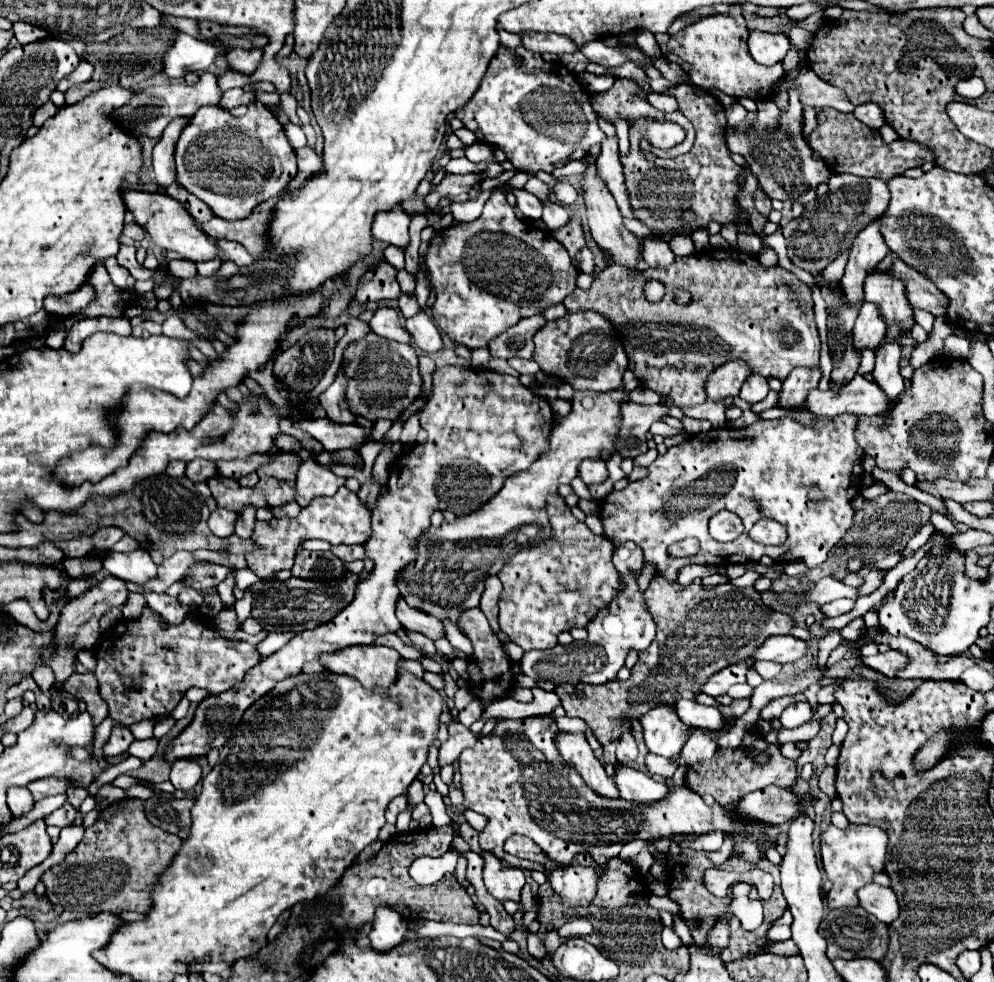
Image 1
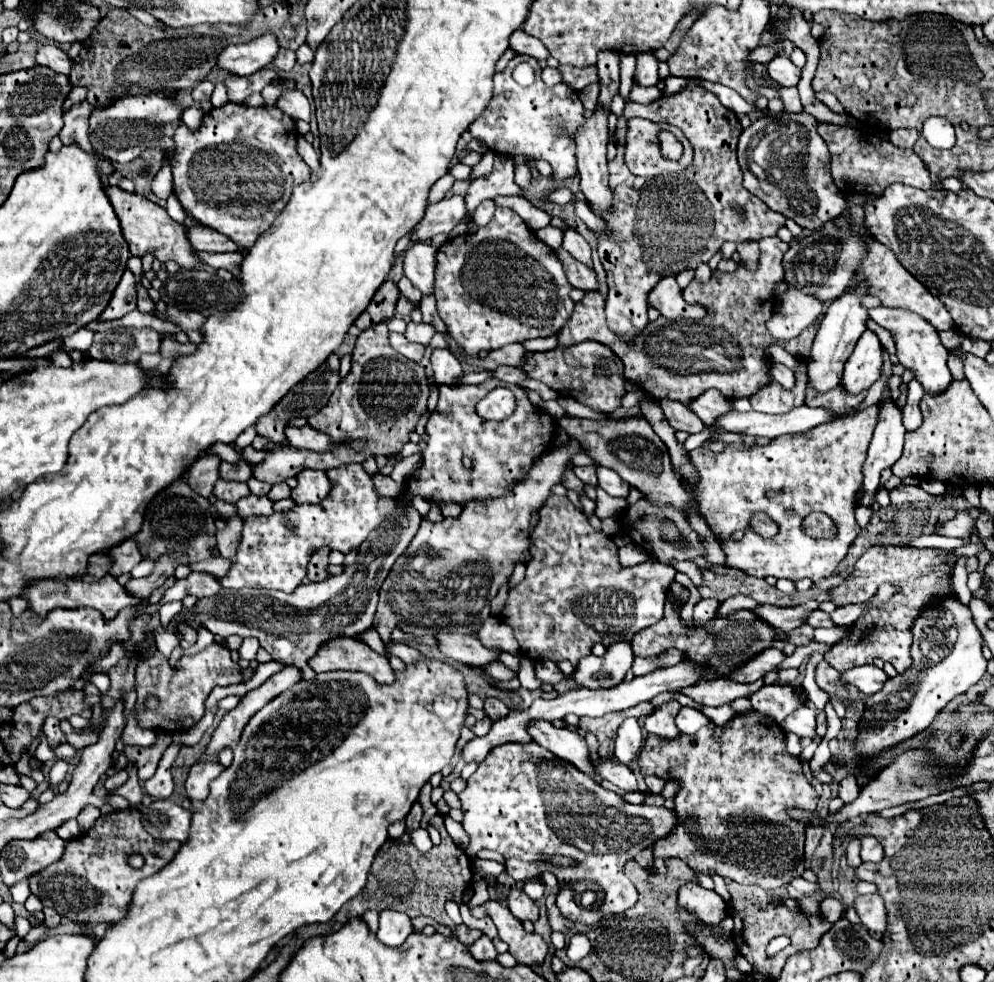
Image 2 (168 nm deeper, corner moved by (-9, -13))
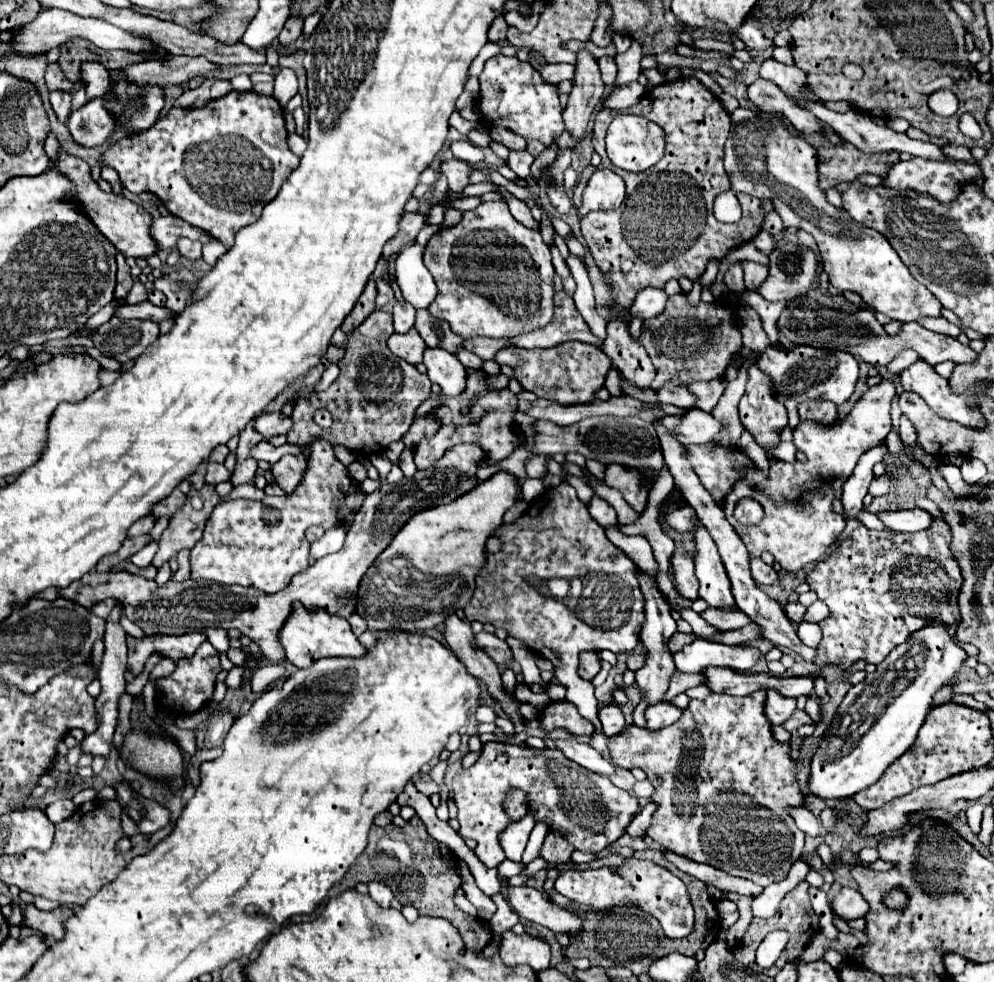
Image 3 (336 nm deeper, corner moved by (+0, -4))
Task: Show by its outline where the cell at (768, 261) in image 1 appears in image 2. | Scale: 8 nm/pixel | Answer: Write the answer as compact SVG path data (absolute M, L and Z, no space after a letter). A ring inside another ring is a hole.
M785 289L780 297L767 329L775 341L795 339L805 327L809 327L821 313L821 303L797 289Z

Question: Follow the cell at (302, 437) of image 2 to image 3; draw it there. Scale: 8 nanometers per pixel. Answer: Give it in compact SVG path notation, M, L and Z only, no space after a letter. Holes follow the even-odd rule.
M280 412L260 414L260 416L256 418L254 428L262 434L264 440L268 440L270 436L276 436L276 434L288 434L290 428L292 428L292 418L286 418L286 416L280 414Z

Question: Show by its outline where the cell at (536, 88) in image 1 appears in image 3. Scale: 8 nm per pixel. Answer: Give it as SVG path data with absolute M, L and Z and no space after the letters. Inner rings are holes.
M498 54L490 58L484 66L484 72L478 76L480 80L480 122L484 126L504 126L514 134L522 136L526 142L538 140L546 148L550 148L564 130L562 124L562 106L560 92L556 84L548 84L542 76L532 70L528 62L520 62L516 56L508 58Z

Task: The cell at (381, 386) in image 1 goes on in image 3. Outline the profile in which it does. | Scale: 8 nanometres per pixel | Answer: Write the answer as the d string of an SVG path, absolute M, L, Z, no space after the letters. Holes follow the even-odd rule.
M374 310L354 332L348 334L346 354L338 362L340 376L328 390L312 392L296 400L292 412L294 426L288 432L288 444L308 452L316 438L324 438L334 446L344 446L352 452L362 452L368 456L372 452L384 452L390 442L400 440L408 432L416 408L430 394L432 382L426 374L420 374L416 366L392 356L386 346L392 332L392 314ZM318 410L328 410L332 414L334 424L330 428L320 428L314 422L314 414Z

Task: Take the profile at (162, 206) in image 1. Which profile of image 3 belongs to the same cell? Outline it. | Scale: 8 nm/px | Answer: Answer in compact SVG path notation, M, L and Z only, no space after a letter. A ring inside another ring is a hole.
M60 152L58 160L56 160L56 166L70 180L74 180L74 184L76 184L74 198L80 200L84 212L88 212L88 216L92 218L92 222L100 228L100 232L104 232L104 236L116 246L116 250L120 254L124 254L126 258L130 258L130 256L134 256L134 258L148 258L148 256L152 256L152 254L158 252L156 240L152 240L152 234L150 234L152 214L146 208L142 208L140 204L132 202L124 194L118 196L114 192L100 190L100 186L96 184L96 180L90 174L90 166L82 158L76 158L76 156L70 156L70 154Z

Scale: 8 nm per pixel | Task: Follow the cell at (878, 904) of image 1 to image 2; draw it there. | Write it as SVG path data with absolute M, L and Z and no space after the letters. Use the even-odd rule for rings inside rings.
M861 895L855 897L853 907L857 911L857 915L861 917L861 923L877 937L881 937L885 933L885 905L881 901L881 897L877 895Z

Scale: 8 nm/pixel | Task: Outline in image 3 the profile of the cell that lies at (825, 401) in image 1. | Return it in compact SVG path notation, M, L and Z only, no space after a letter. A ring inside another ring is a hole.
M692 408L684 414L682 424L678 430L672 430L672 434L684 444L706 444L712 442L726 426L716 420L710 412L704 412L700 408Z

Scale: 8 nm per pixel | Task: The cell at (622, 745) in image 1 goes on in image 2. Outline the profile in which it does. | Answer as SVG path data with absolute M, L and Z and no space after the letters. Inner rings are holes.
M633 717L625 719L617 731L615 757L621 763L629 763L637 757L637 753L641 751L641 745L643 745L643 733L641 733L637 719L633 719Z

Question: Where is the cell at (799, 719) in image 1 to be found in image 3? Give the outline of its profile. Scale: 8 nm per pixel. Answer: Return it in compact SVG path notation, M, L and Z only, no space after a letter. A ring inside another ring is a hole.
M768 692L766 704L764 704L764 714L768 716L768 720L774 726L786 722L794 714L794 710L796 710L796 700L782 698L778 692Z

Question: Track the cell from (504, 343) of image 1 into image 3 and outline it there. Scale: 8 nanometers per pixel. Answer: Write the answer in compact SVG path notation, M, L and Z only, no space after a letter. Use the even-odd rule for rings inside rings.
M418 310L414 328L420 332L420 336L424 338L428 348L444 348L444 350L450 350L452 354L462 350L460 336L456 336L448 328L448 322L432 318L432 314L428 310Z

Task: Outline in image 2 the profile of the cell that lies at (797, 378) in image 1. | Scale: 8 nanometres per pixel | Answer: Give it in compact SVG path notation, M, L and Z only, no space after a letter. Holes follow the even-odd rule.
M861 283L855 291L845 291L837 301L831 303L825 319L821 321L821 327L817 331L817 337L813 341L811 353L809 353L809 385L815 387L817 391L829 391L833 387L837 387L837 377L841 377L841 365L845 365L845 361L849 359L849 355L853 353L853 345L857 343L857 339L863 335L863 331L867 329L867 309L861 307L861 299L867 295L867 285Z

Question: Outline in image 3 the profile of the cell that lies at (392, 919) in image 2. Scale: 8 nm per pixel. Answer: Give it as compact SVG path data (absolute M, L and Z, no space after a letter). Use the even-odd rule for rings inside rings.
M370 882L370 898L380 906L380 908L390 908L392 902L392 890L380 882Z

